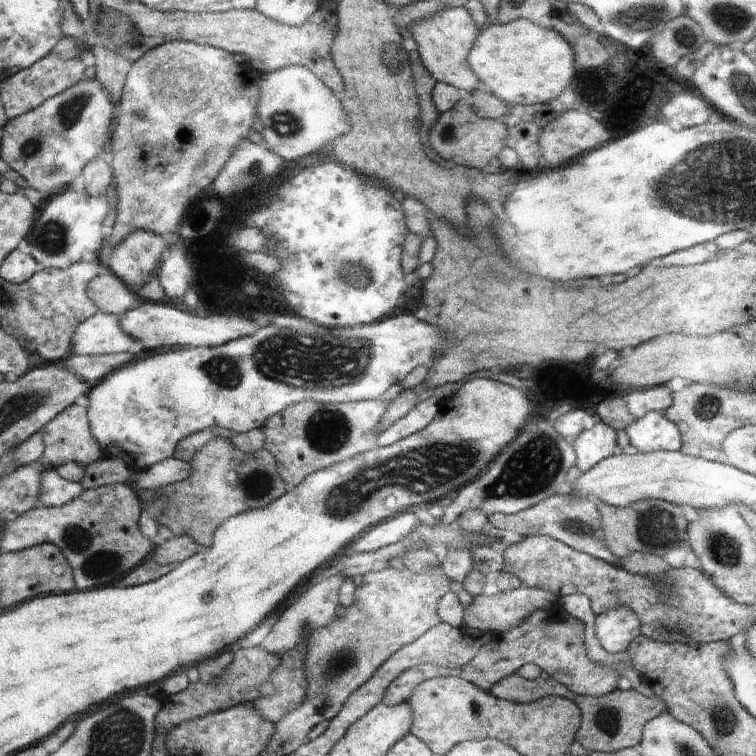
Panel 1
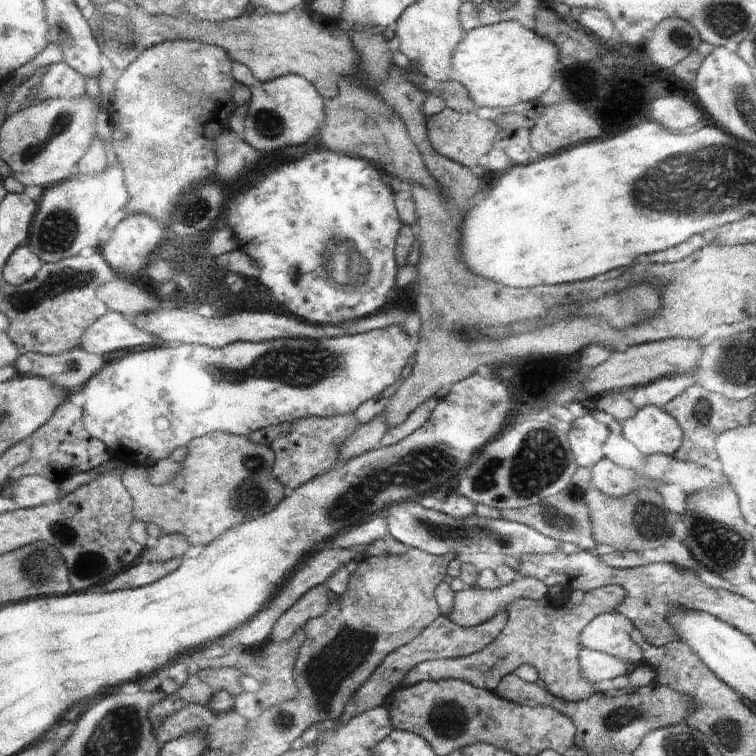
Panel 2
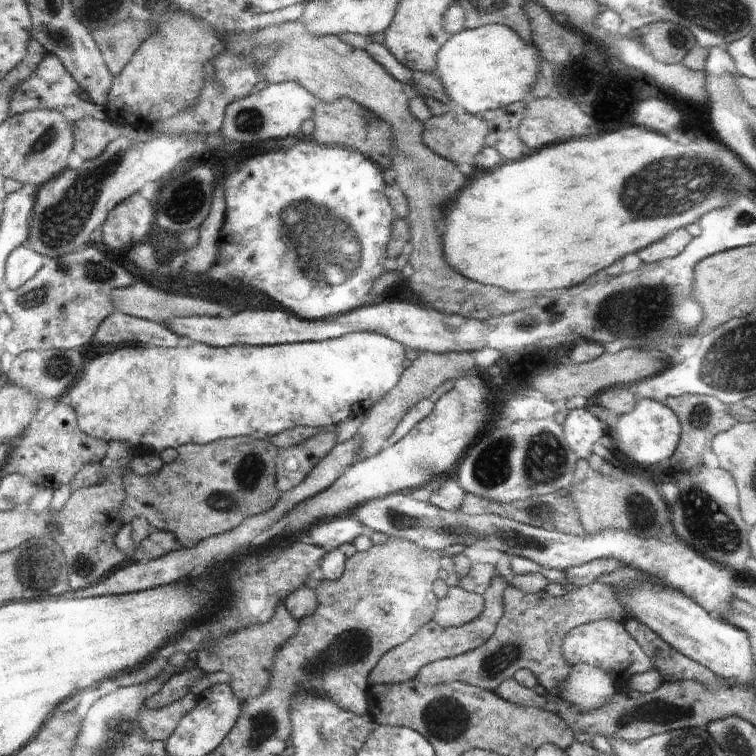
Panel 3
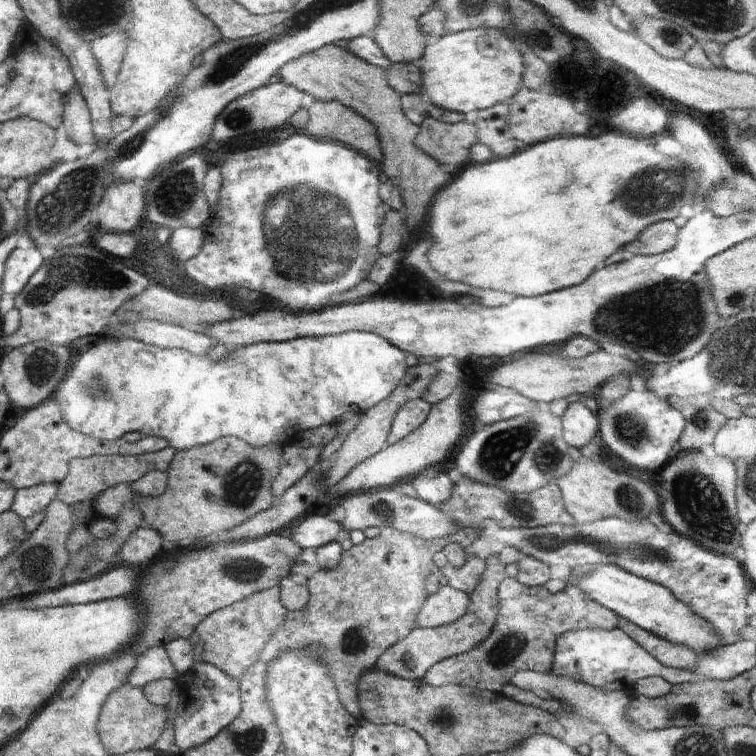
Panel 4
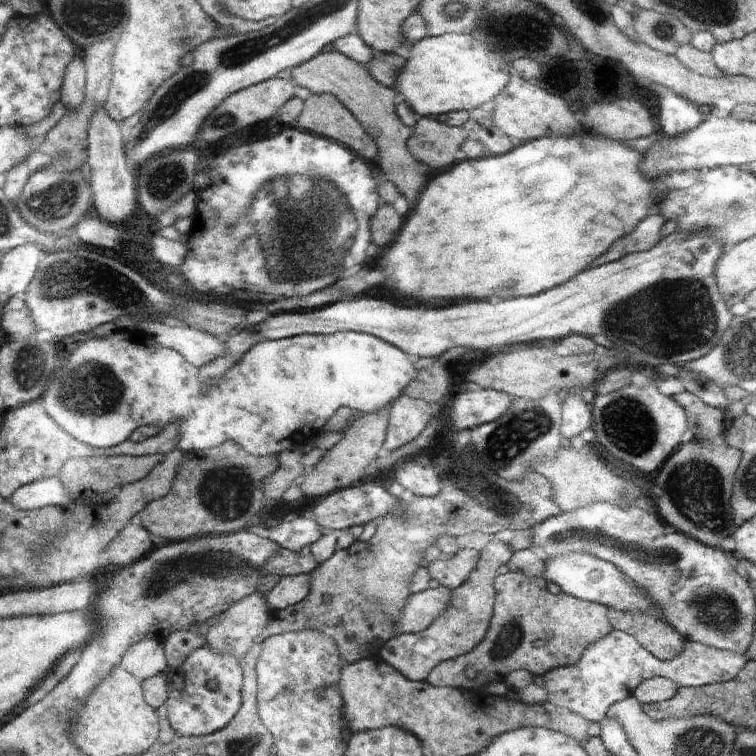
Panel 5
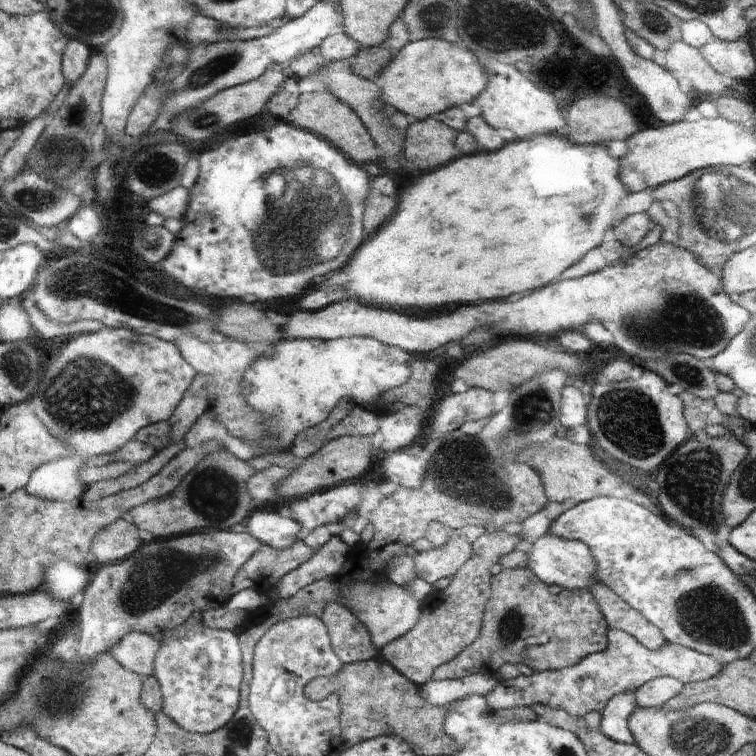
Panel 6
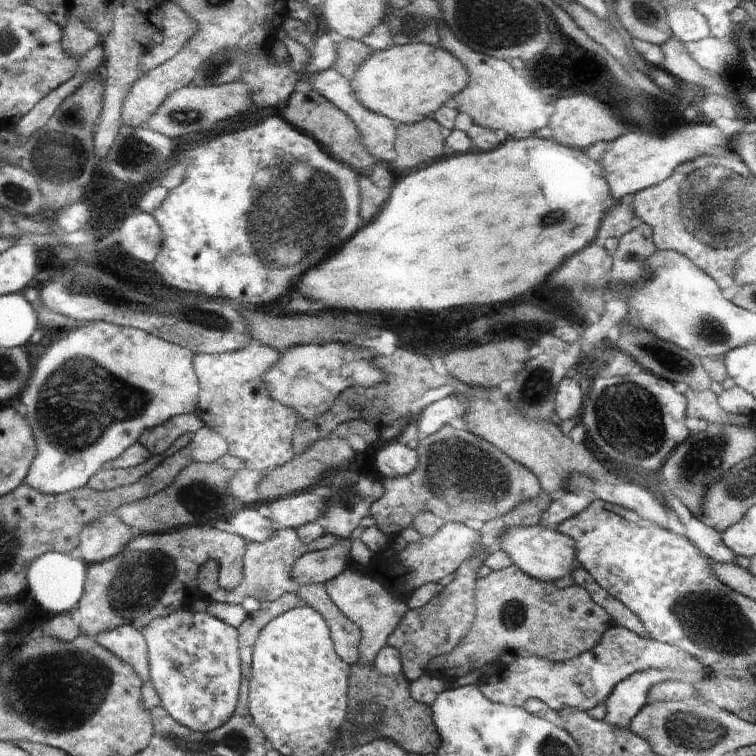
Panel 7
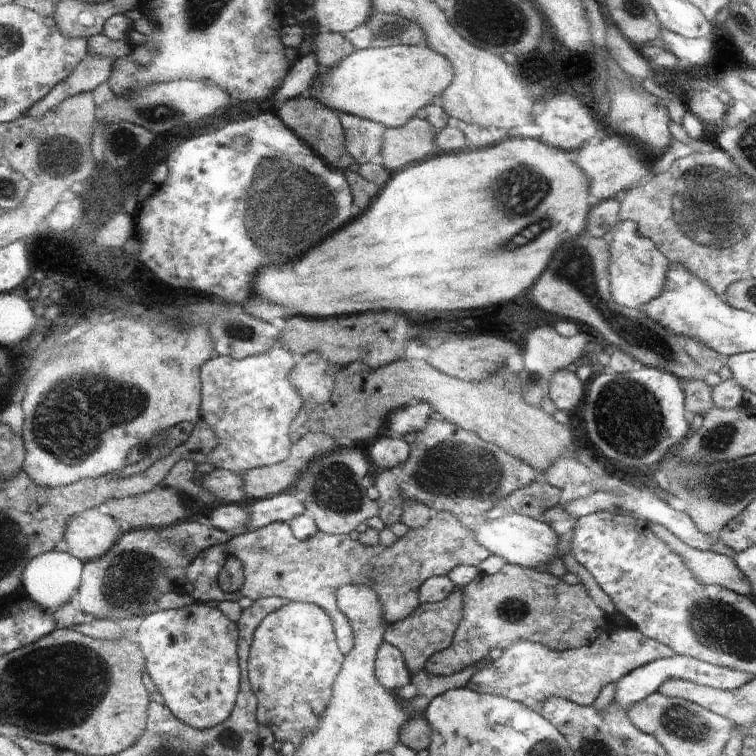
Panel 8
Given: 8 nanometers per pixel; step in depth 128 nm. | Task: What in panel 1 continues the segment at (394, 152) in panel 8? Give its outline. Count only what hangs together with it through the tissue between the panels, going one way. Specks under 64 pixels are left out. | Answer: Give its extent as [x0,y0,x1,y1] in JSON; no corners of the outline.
[429,100,508,169]

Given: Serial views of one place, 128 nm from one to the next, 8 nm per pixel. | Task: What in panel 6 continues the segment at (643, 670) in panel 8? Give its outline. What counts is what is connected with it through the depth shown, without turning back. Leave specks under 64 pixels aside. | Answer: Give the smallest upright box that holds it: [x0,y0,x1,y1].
[600,692,638,746]

